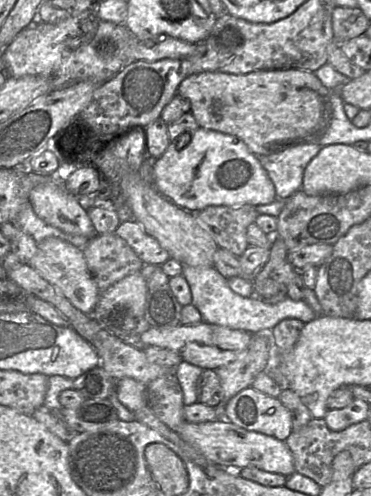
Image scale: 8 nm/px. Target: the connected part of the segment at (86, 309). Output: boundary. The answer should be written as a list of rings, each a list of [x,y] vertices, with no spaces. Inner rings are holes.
[[[49,237],[37,244],[36,253],[29,265],[68,299],[75,308],[87,315],[93,313],[100,292],[87,267],[81,249],[62,239]]]

